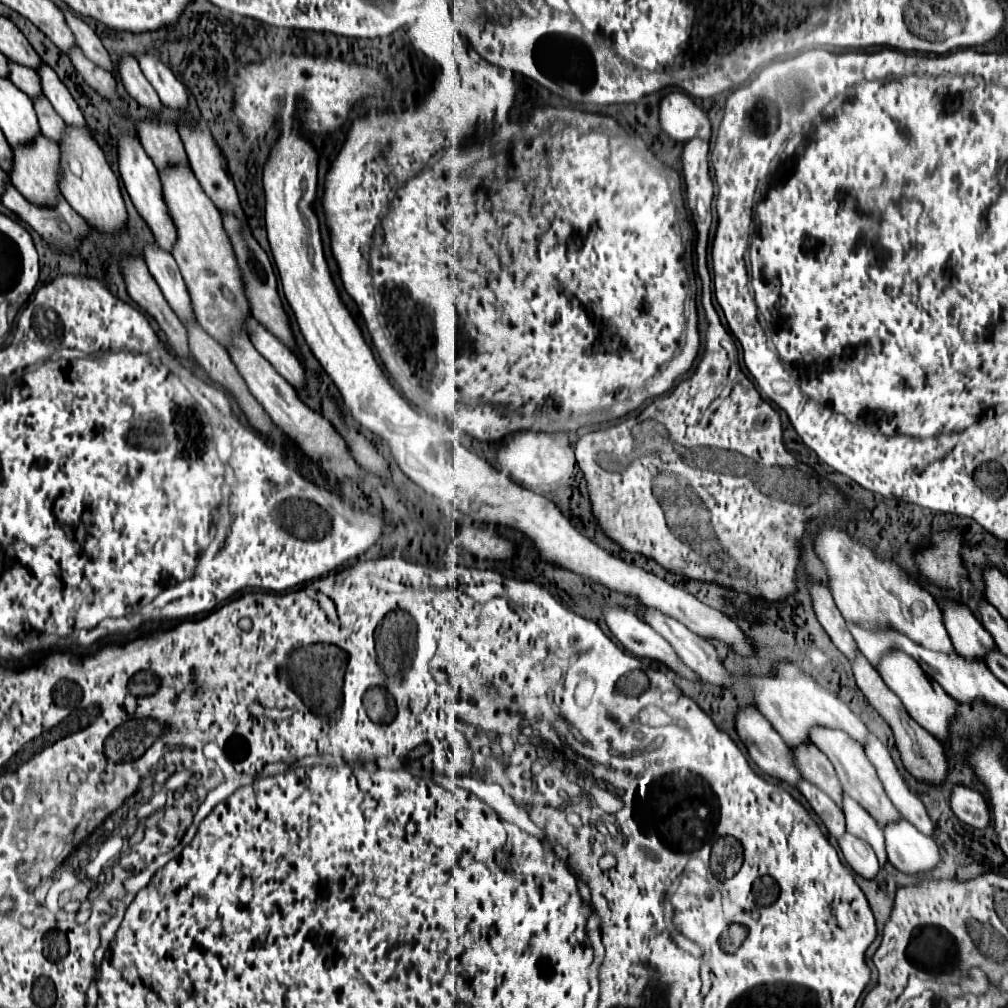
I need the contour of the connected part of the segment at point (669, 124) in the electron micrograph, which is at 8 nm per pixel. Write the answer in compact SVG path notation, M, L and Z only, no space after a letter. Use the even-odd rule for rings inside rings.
M671 91L661 101L659 113L661 129L679 143L685 143L693 137L709 139L711 123L707 115L693 103L693 99L681 91Z

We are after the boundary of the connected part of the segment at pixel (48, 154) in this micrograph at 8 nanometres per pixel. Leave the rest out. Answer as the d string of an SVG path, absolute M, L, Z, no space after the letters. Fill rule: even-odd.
M37 133L29 143L11 145L13 167L9 171L11 183L33 203L49 203L49 195L59 195L57 191L57 143L43 133Z

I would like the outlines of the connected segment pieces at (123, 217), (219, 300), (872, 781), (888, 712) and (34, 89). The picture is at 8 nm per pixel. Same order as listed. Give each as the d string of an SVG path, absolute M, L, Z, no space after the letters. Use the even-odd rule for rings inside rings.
M65 125L65 131L59 139L59 151L61 151L61 167L59 167L61 195L85 221L89 221L99 231L103 233L119 231L121 225L127 221L127 211L119 191L119 181L111 171L109 163L105 161L101 147L95 143L95 139L89 135L85 127Z
M169 163L165 169L159 169L159 179L163 187L163 201L177 231L171 255L185 279L193 311L201 327L225 345L225 331L229 331L229 323L237 323L237 327L241 327L239 315L241 311L249 311L249 305L245 303L245 295L241 295L241 283L237 283L237 259L233 259L233 251L229 251L229 239L225 239L219 209L205 195L189 165Z
M813 727L809 737L833 763L843 791L849 797L853 797L861 807L865 807L873 815L873 819L879 821L879 825L889 823L889 819L901 819L901 815L897 813L893 803L889 803L889 797L885 795L885 791L881 787L881 781L875 773L875 767L869 763L869 759L863 753L863 747L855 739L851 739L847 733L843 733L839 729L827 729L827 727Z
M857 653L857 657L851 661L851 669L853 669L853 677L855 677L857 687L863 691L863 695L867 697L871 707L875 707L879 711L879 715L893 729L897 749L901 753L905 769L911 775L915 775L917 779L921 779L921 781L929 781L929 783L935 783L935 785L941 783L945 779L945 775L947 775L947 761L945 761L945 753L943 753L943 747L939 745L939 741L933 739L933 735L929 731L925 731L917 721L913 721L909 717L909 713L905 711L901 699L897 695L893 695L893 691L889 691L889 687L885 687L883 679L875 671L875 667L865 659L865 655Z
M7 61L9 65L9 79L23 91L27 93L29 97L33 95L39 95L41 93L41 85L37 83L37 71L33 71L31 67L23 67L21 63L15 63L15 61Z

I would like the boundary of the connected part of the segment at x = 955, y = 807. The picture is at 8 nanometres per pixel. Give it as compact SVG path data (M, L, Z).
M953 785L951 787L951 799L949 799L951 811L967 825L983 829L989 825L989 807L981 793L965 787L965 785Z

